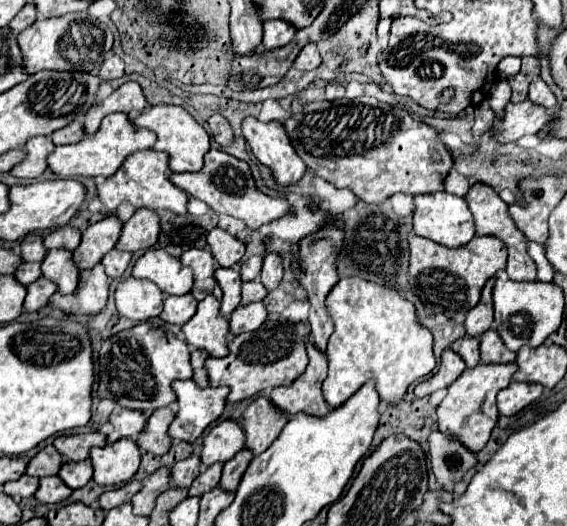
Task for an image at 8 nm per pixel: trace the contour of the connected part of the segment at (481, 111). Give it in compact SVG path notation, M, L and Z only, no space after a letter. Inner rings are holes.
M482 101L474 107L474 117L476 117L476 121L474 121L472 133L474 133L474 141L480 141L480 135L484 135L494 121L494 111L490 109L488 101Z

